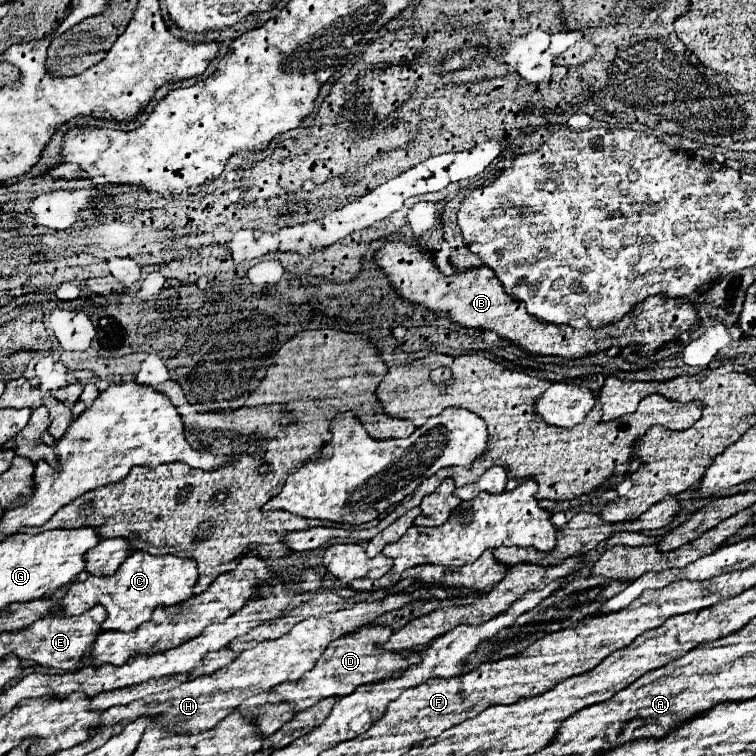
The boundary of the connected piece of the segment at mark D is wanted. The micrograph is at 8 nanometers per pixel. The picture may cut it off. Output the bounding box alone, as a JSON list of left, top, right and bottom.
[272,625,420,711]

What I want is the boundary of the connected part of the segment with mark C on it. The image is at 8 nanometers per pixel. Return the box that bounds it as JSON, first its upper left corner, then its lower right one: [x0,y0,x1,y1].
[58,551,198,631]

